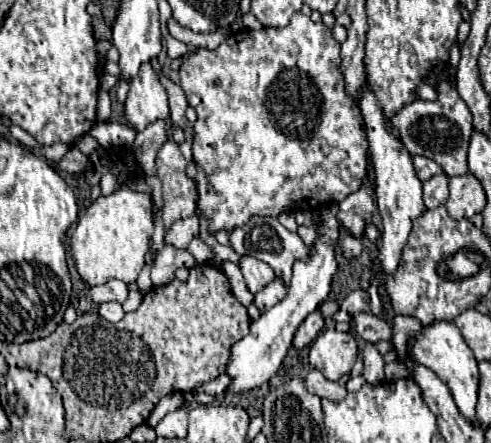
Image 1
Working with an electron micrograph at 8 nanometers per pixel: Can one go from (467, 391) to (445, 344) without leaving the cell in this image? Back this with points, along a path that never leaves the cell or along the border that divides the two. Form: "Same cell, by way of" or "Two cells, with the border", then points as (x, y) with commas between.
Same cell, by way of (469, 386), (455, 364)

